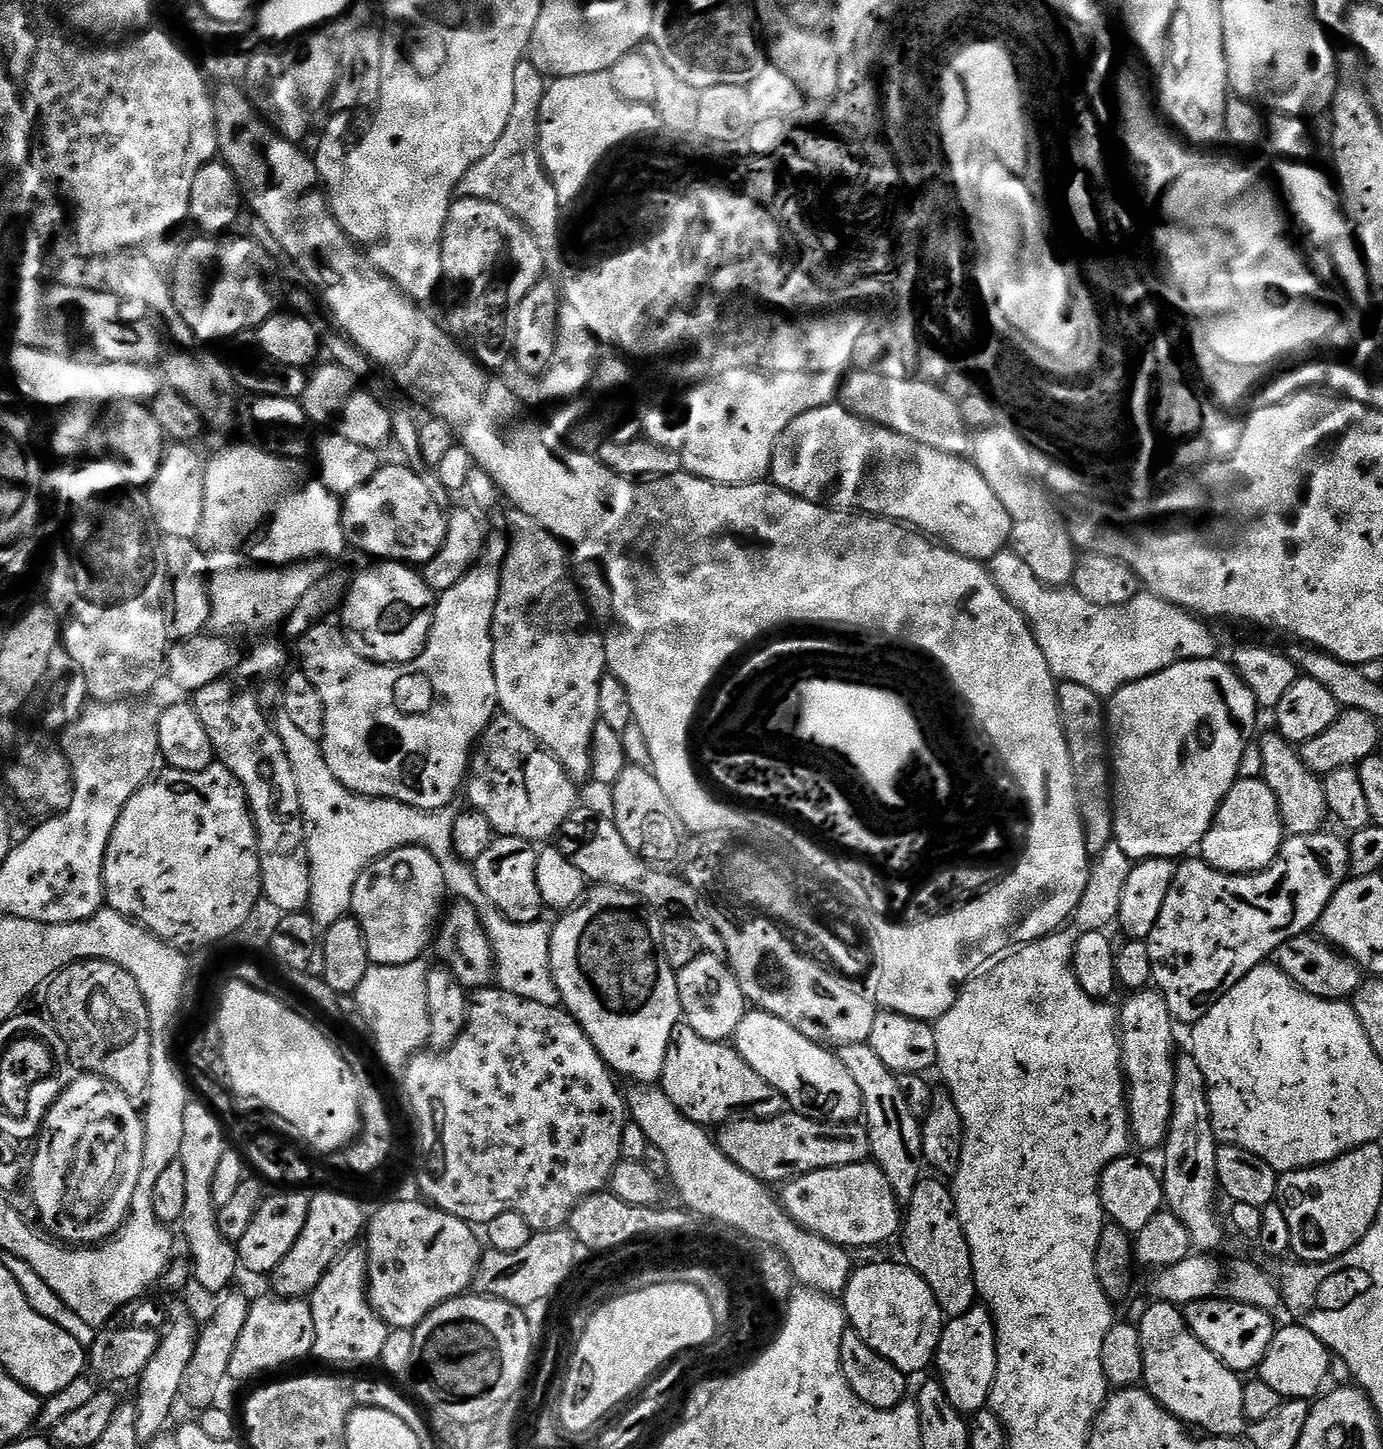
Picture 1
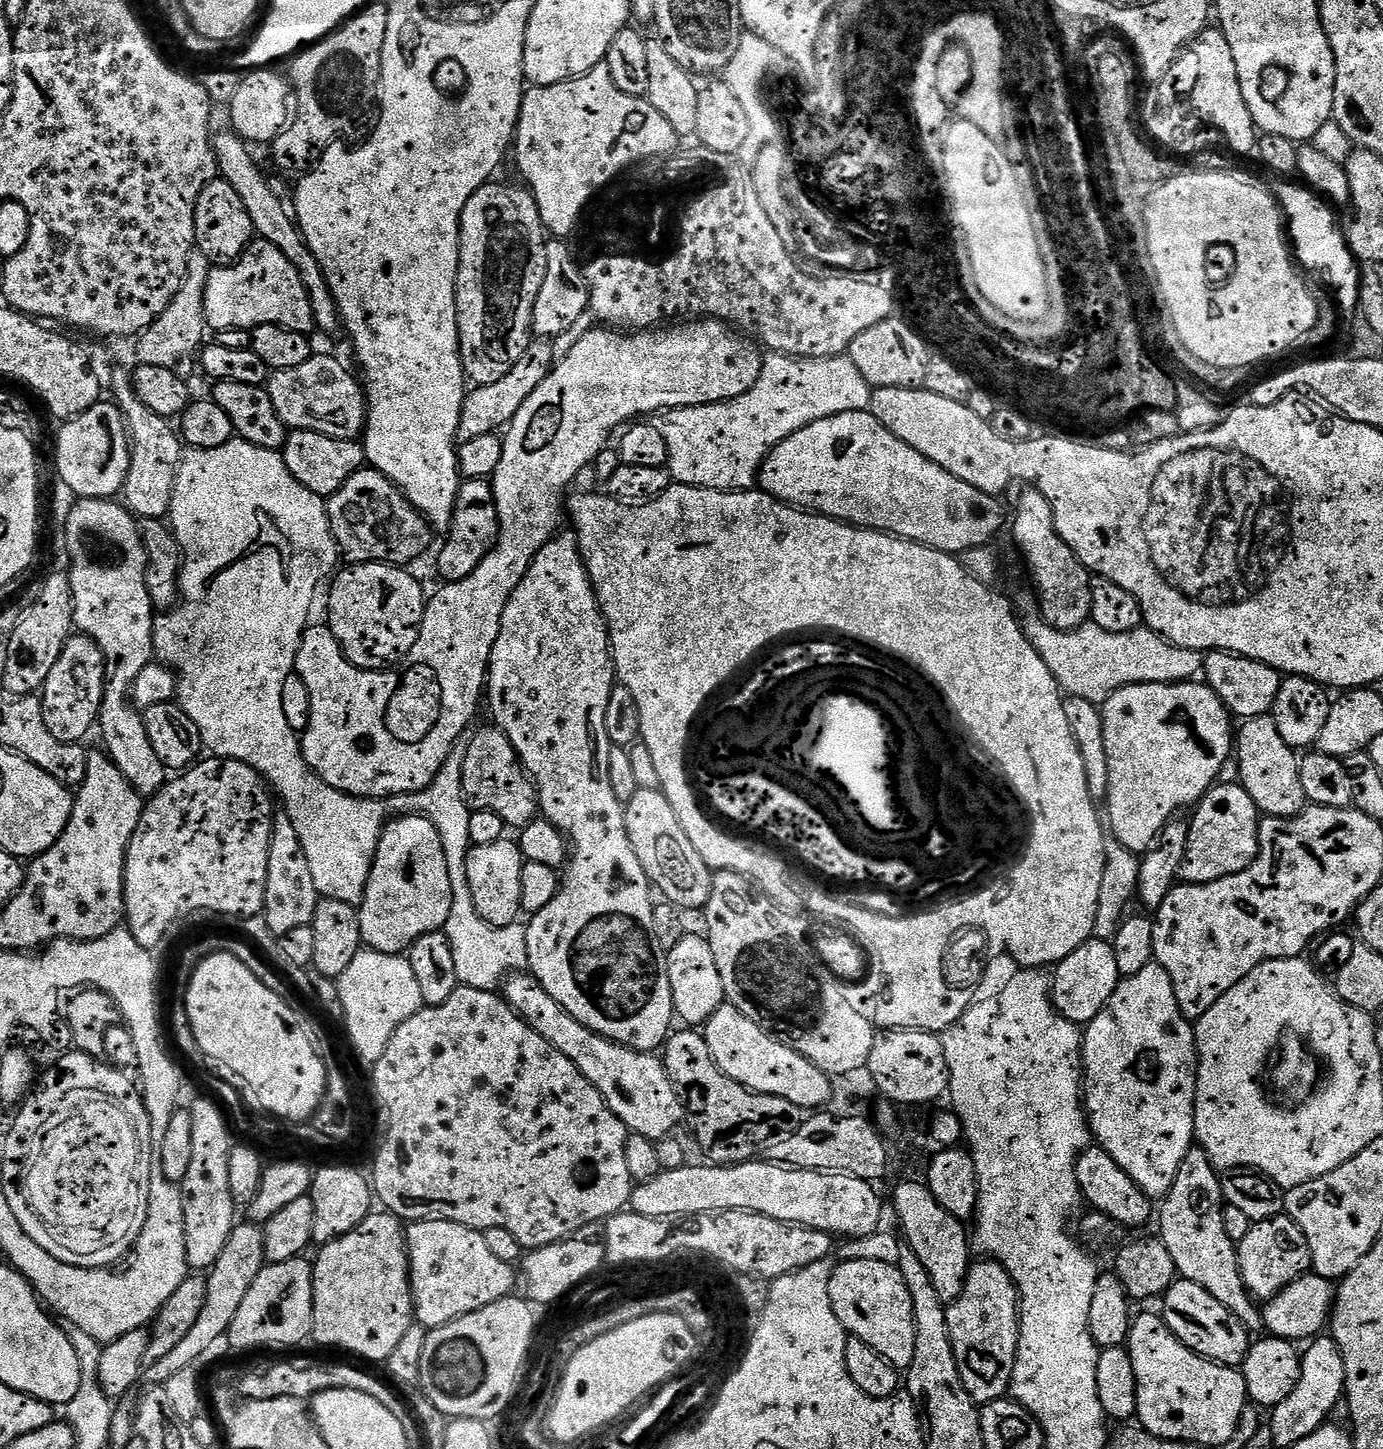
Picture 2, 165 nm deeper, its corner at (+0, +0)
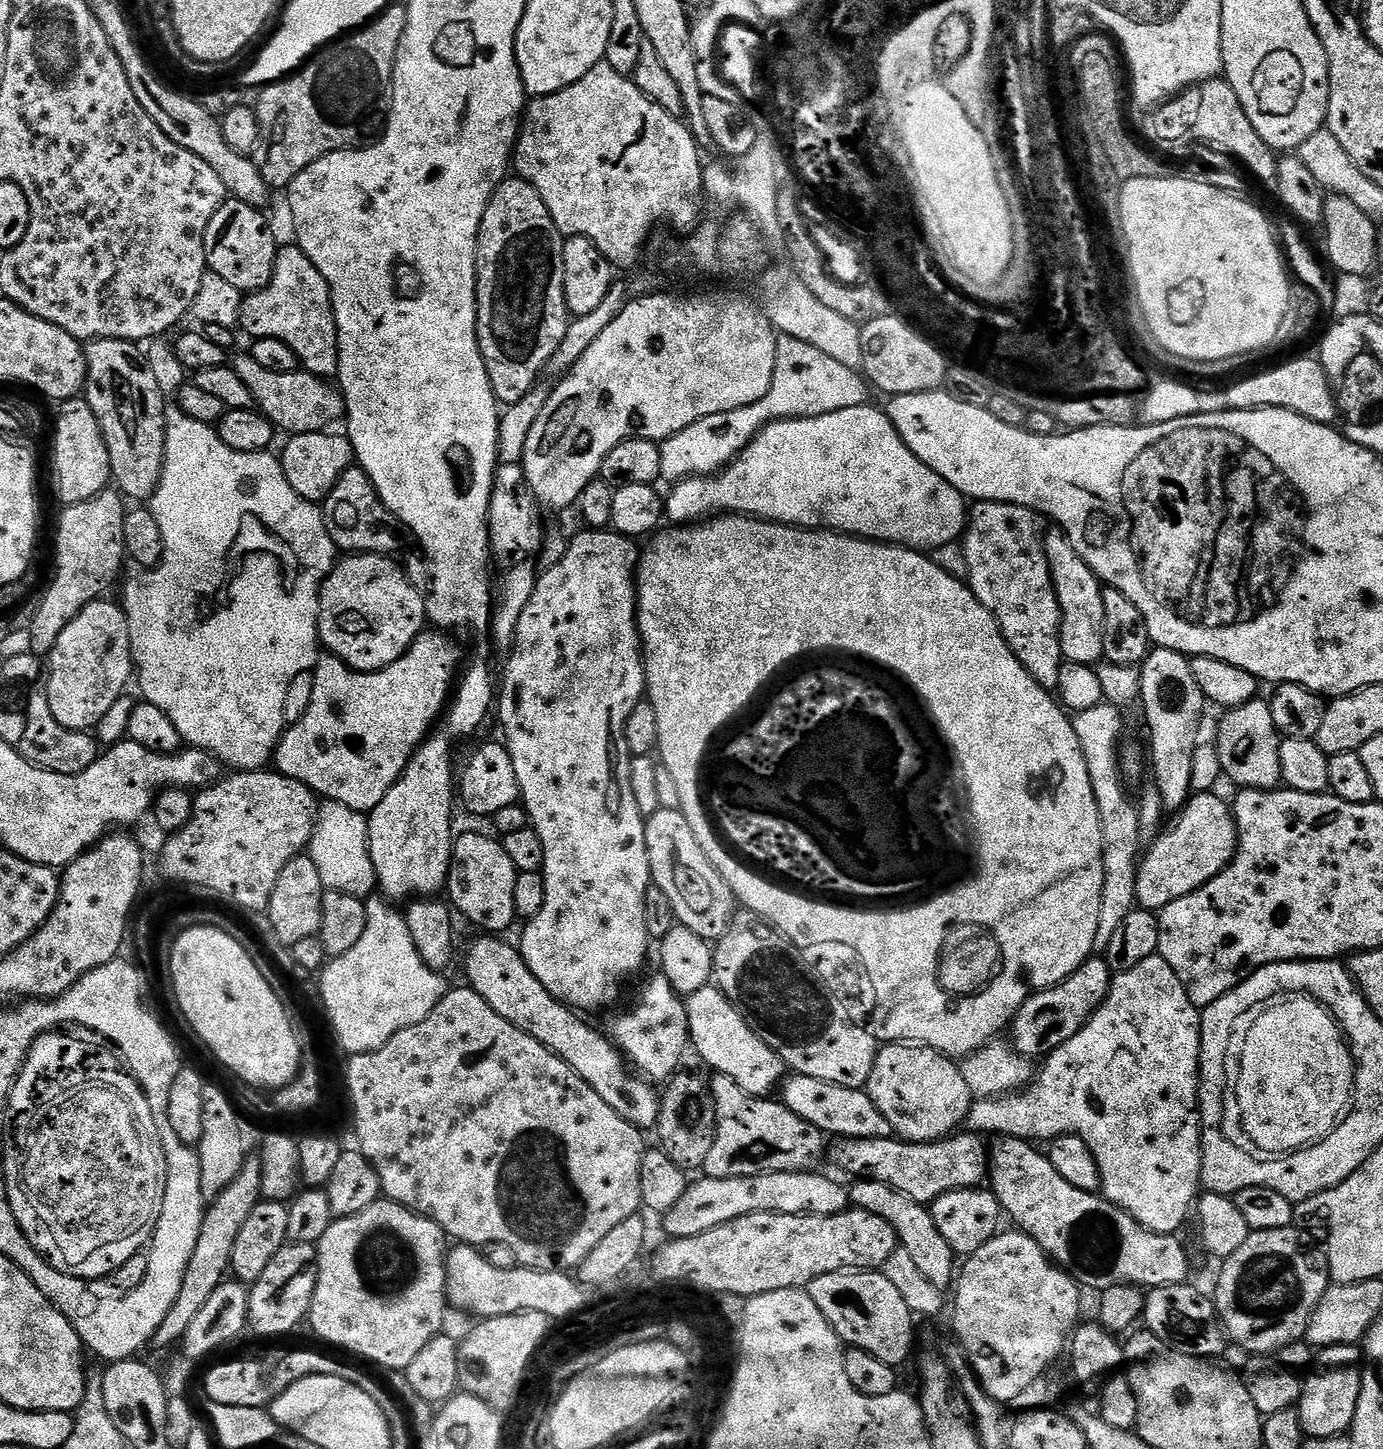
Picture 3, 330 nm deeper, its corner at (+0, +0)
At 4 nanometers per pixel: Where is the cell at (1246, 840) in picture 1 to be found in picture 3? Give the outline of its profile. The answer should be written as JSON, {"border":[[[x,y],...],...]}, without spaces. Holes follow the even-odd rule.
{"border":[[[1215,791],[1196,792],[1188,797],[1188,803],[1179,809],[1172,829],[1161,831],[1160,836],[1139,857],[1136,869],[1136,903],[1150,912],[1159,913],[1178,898],[1186,898],[1194,890],[1206,886],[1236,856],[1236,819],[1232,816],[1229,801],[1216,796]]]}

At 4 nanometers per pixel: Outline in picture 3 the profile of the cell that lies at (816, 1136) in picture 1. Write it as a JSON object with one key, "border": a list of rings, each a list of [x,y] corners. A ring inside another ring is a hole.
{"border":[[[967,1130],[959,1134],[953,1134],[942,1140],[931,1140],[925,1144],[910,1144],[907,1140],[899,1138],[840,1138],[831,1145],[830,1160],[837,1164],[844,1172],[849,1172],[852,1178],[864,1177],[877,1180],[910,1198],[914,1202],[931,1206],[939,1196],[947,1192],[953,1192],[959,1188],[980,1188],[983,1180],[986,1180],[986,1144],[975,1132]]]}

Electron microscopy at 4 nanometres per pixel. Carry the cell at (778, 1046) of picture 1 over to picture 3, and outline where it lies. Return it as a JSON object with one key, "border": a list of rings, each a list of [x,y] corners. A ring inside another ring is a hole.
{"border":[[[715,986],[698,990],[693,996],[687,997],[688,1005],[688,1034],[690,1044],[696,1047],[696,1052],[709,1064],[713,1073],[729,1076],[742,1086],[751,1096],[771,1097],[772,1092],[781,1087],[786,1076],[784,1059],[744,1020],[743,1014],[724,997],[723,992]]]}

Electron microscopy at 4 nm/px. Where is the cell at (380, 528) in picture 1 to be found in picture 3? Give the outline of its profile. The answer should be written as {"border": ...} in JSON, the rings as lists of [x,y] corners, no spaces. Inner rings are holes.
{"border":[[[359,466],[348,468],[346,474],[342,474],[338,486],[334,486],[334,490],[322,502],[322,511],[328,533],[341,553],[391,557],[396,554],[392,552],[398,551],[404,544],[405,533],[400,521],[380,501],[376,487]]]}

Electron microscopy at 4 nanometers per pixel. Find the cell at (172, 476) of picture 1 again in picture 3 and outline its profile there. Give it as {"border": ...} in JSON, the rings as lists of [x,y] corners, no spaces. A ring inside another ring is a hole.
{"border":[[[94,340],[84,354],[88,363],[86,399],[94,418],[98,418],[110,454],[111,483],[121,496],[136,500],[132,502],[151,501],[158,490],[168,425],[165,389],[158,386],[158,378],[154,378],[154,370],[150,370],[147,355],[140,348],[130,340]]]}

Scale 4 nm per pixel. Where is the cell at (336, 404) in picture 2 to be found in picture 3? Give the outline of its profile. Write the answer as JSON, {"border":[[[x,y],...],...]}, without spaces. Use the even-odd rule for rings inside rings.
{"border":[[[244,354],[234,360],[238,378],[250,386],[250,394],[255,407],[263,412],[269,422],[281,433],[295,434],[297,432],[323,432],[333,427],[336,419],[345,415],[344,397],[335,387],[332,388],[327,379],[311,376],[306,371],[291,372],[290,374],[274,374],[258,362],[254,362],[251,354]]]}

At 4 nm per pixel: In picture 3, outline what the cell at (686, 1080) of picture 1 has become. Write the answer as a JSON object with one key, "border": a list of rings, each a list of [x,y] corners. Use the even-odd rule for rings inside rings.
{"border":[[[713,1075],[710,1083],[716,1107],[716,1141],[706,1157],[702,1169],[704,1176],[725,1180],[735,1176],[760,1176],[763,1172],[810,1172],[823,1156],[825,1159],[825,1133],[820,1132],[818,1126],[810,1126],[806,1118],[798,1118],[798,1114],[794,1114],[794,1110],[787,1108],[779,1099],[751,1096],[729,1076]]]}

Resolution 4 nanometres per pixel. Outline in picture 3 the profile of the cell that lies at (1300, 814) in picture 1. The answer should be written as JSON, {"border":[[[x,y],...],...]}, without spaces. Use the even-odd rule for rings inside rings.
{"border":[[[1257,698],[1223,713],[1214,745],[1225,777],[1236,783],[1237,789],[1257,788],[1267,792],[1279,789],[1281,735],[1274,726],[1274,714],[1267,699]]]}

